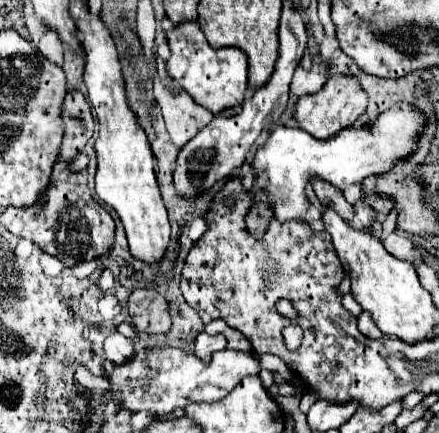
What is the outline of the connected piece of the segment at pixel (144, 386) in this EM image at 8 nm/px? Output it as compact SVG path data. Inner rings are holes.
M147 349L135 353L129 363L113 365L107 373L109 389L105 391L105 401L115 403L119 409L129 413L153 411L155 415L167 415L175 409L185 409L189 403L199 401L219 401L247 375L259 375L259 359L255 353L225 349L213 355L211 363L203 363L193 353L181 349Z

